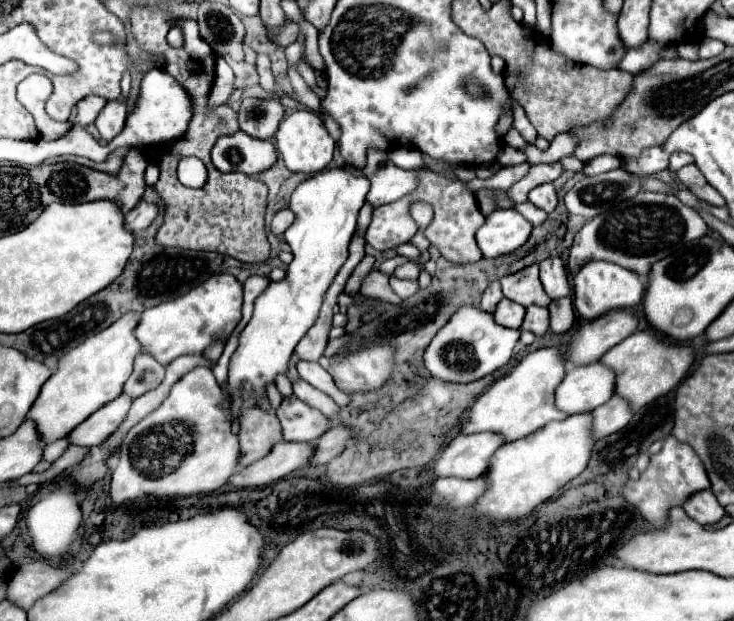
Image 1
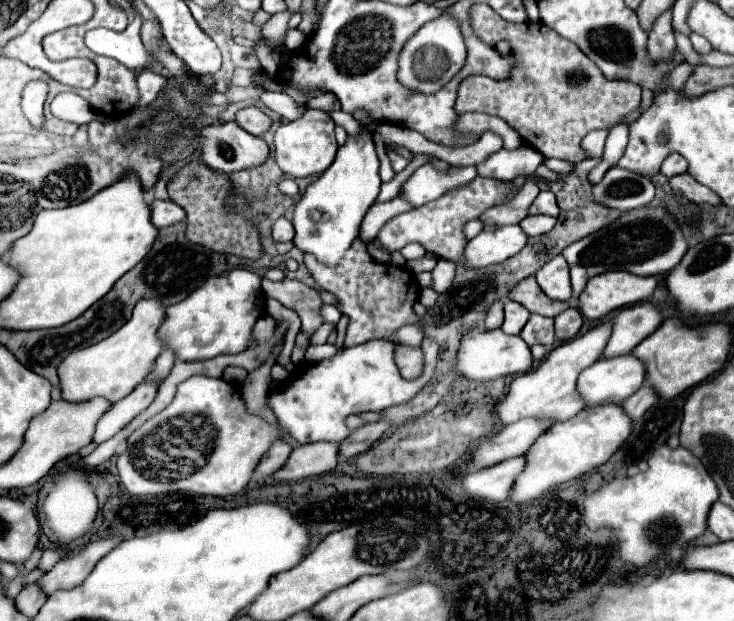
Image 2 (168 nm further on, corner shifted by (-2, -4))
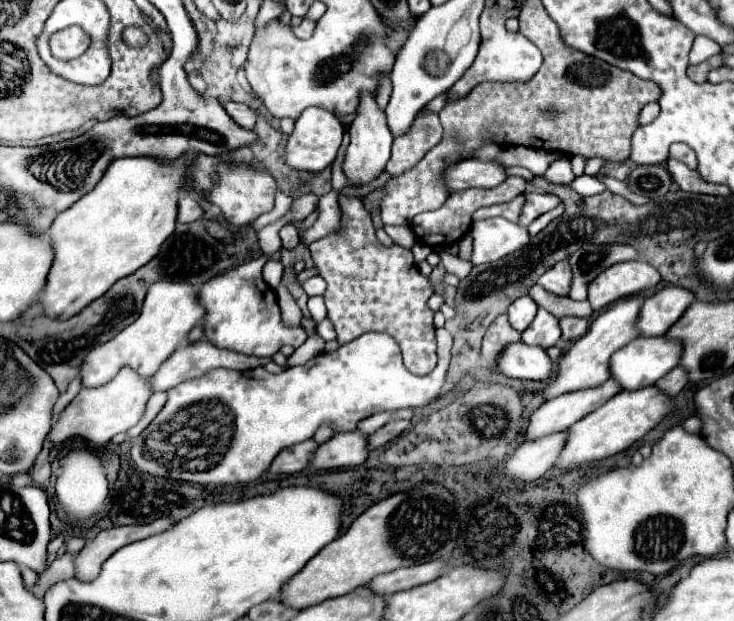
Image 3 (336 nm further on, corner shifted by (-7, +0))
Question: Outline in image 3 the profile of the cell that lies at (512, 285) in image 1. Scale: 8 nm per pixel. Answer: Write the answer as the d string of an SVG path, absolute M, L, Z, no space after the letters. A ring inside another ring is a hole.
M534 284L528 290L528 296L544 310L548 310L550 314L554 314L556 318L564 318L564 316L580 316L580 318L588 318L592 314L590 304L584 302L576 302L568 296L556 296L552 292L544 292L544 288L540 288L540 284Z

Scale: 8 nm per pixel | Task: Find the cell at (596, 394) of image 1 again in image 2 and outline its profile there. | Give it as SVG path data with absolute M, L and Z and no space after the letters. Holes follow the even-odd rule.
M633 354L601 358L579 376L579 394L591 404L621 404L645 382L645 364Z

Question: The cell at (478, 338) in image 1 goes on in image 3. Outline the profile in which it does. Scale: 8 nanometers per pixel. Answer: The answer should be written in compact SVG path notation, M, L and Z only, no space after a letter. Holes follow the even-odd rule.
M512 342L500 352L498 372L522 380L548 380L552 376L552 360L542 348L532 348L524 342Z

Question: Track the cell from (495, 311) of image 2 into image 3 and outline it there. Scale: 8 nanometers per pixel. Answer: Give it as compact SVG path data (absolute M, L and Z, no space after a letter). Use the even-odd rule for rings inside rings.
M500 314L488 328L484 340L482 340L482 360L484 364L494 370L496 368L496 358L502 352L502 348L510 342L518 342L520 340L520 332L516 332L510 322L508 322L508 314Z

